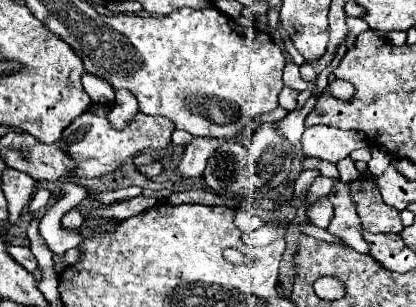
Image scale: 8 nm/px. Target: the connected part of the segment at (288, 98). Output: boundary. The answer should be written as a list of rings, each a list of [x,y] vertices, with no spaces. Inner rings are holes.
[[[285,86],[285,88],[281,90],[281,94],[279,94],[279,106],[281,106],[283,110],[291,112],[291,110],[297,106],[298,94],[299,91],[293,90],[293,88],[289,88],[289,86]]]

